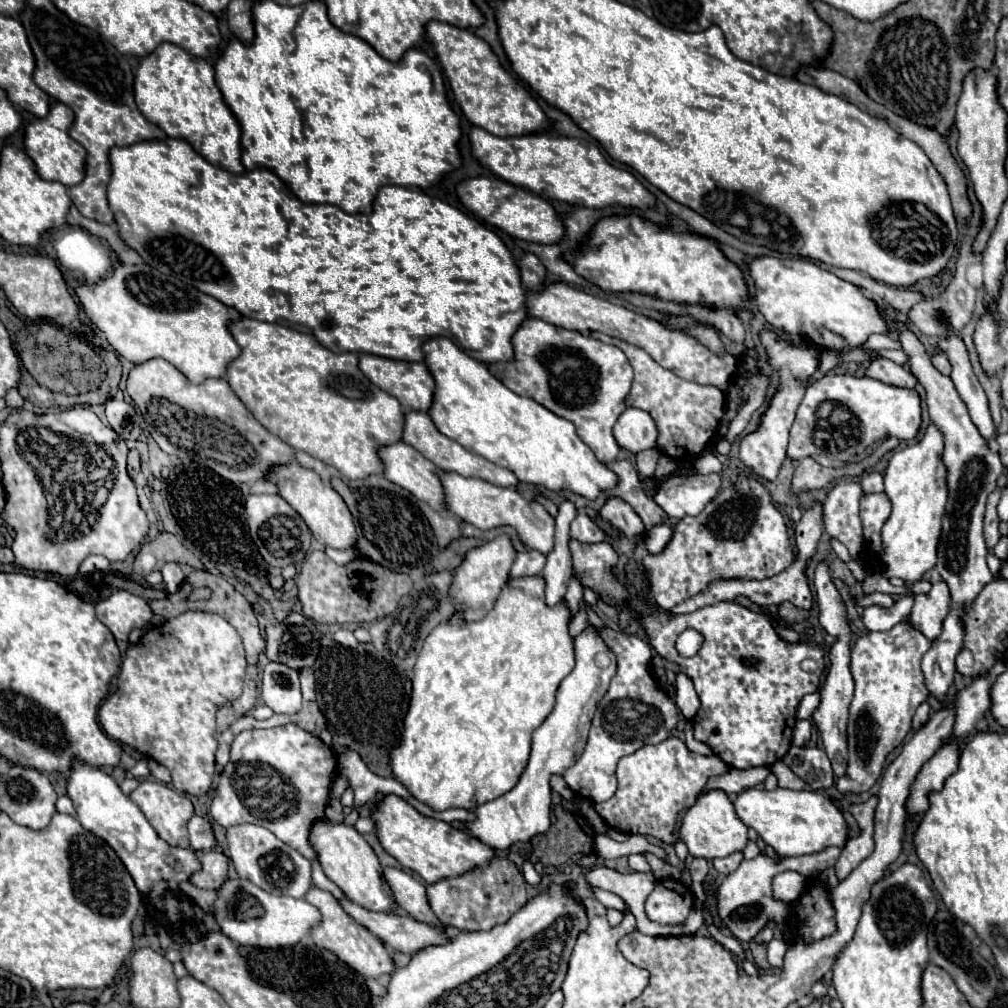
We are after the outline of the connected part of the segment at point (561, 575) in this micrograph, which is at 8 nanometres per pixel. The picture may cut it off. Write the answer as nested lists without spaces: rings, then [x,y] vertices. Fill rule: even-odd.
[[[565,501],[559,505],[557,515],[557,531],[555,531],[555,549],[547,555],[547,563],[543,567],[543,579],[545,579],[545,603],[557,605],[563,601],[567,583],[571,579],[573,563],[571,563],[571,551],[569,551],[569,523],[575,519],[575,505]]]

